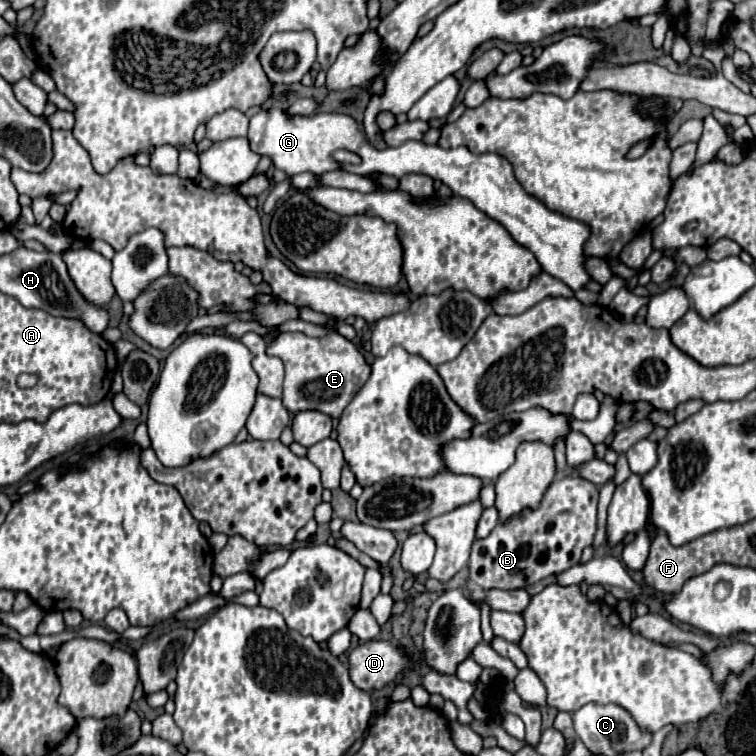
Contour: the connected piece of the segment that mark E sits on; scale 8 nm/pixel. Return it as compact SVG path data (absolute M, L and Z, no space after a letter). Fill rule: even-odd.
M280 333L268 343L268 355L280 357L286 365L282 405L290 413L320 411L330 417L340 417L362 383L370 377L370 365L366 365L362 353L340 333L320 339L306 337L304 333Z

